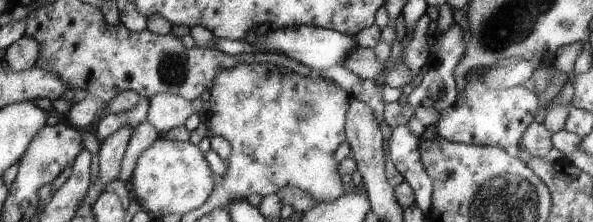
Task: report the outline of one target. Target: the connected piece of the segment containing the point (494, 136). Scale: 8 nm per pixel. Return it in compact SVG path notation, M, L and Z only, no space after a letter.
M474 72L469 76L465 91L460 93L456 105L439 111L439 120L434 125L438 137L452 143L492 145L503 149L521 142L525 132L535 122L539 107L540 101L534 90L527 90L523 85L492 88Z

